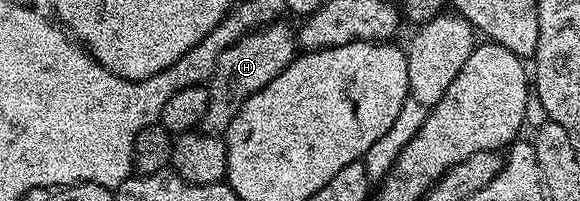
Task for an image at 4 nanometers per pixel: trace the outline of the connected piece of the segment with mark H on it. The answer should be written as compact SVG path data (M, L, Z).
M275 20L269 26L260 26L257 30L251 30L240 40L236 40L236 44L220 52L214 74L206 86L208 109L204 111L201 133L225 135L232 120L236 120L236 112L240 112L244 100L260 92L264 84L272 84L272 80L276 80L276 76L280 76L280 72L284 72L284 68L288 68L288 64L294 61L296 30L293 25L285 26L284 23L285 21Z

